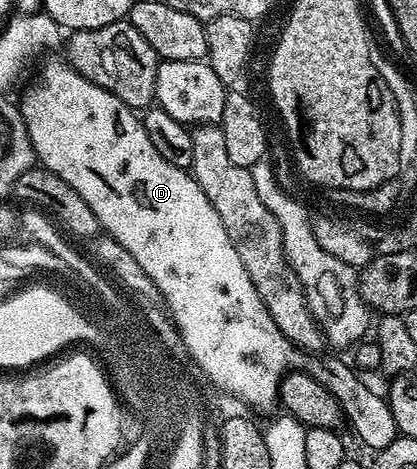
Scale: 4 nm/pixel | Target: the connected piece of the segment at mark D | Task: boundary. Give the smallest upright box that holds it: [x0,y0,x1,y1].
[20,59,400,451]

